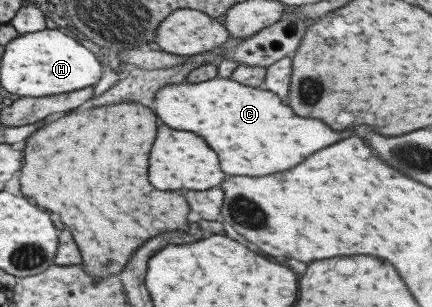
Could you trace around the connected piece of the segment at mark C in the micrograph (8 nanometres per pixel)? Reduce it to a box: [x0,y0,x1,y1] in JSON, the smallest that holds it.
[153,78,350,175]

